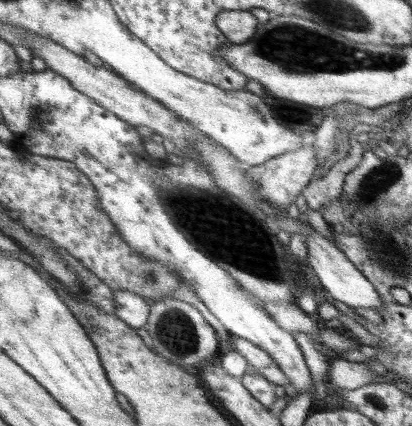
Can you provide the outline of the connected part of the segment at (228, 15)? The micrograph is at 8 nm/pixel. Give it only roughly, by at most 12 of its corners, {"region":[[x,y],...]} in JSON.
{"region":[[245,10],[217,16],[217,28],[233,44],[253,39],[258,20]]}

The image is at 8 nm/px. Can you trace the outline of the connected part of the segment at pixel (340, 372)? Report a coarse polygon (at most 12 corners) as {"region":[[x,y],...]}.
{"region":[[339,358],[330,365],[329,382],[355,390],[374,383],[364,363]]}

